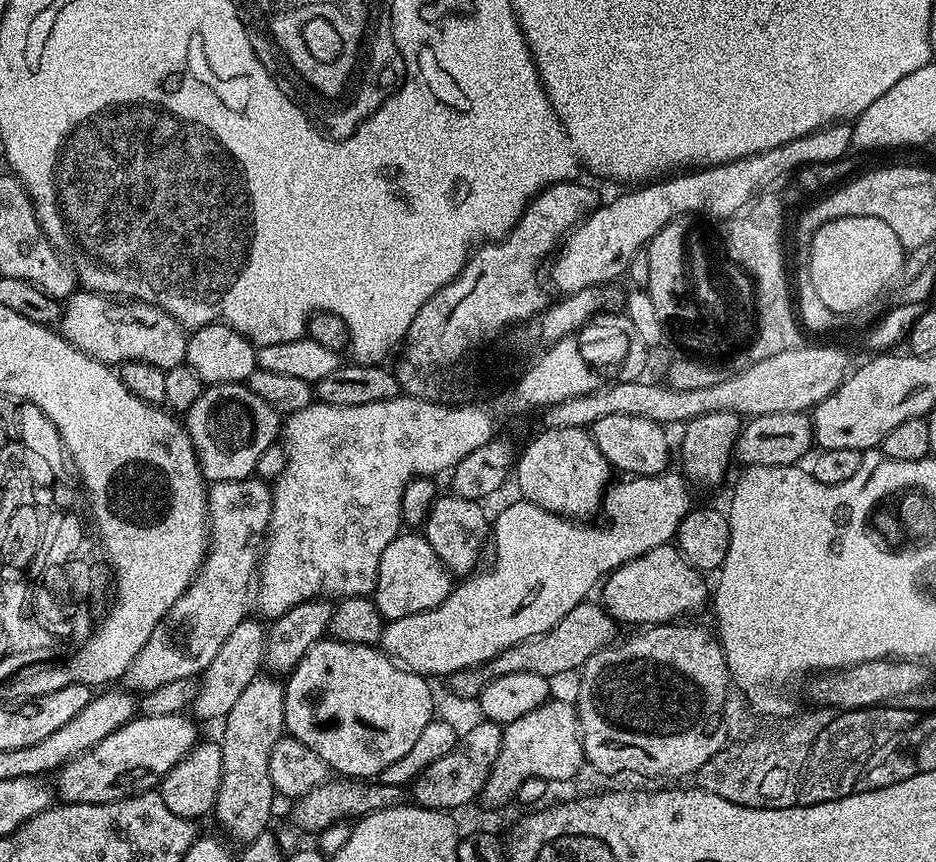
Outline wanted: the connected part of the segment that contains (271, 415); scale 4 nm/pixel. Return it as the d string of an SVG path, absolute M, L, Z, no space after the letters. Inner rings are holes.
M247 383L210 384L205 387L198 402L194 402L194 406L190 406L186 413L186 427L196 451L201 474L205 481L217 484L227 480L247 480L255 473L258 458L262 458L262 450L277 443L281 435L282 416L266 406L266 402L262 402L262 398L258 398L258 394L254 394L254 390L250 390Z

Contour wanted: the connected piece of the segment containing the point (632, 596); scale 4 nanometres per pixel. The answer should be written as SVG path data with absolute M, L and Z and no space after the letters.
M666 543L608 573L602 584L602 603L613 620L621 625L671 624L691 617L688 615L698 611L707 600L709 603L710 584L704 580L707 579L693 564L687 564L679 548Z

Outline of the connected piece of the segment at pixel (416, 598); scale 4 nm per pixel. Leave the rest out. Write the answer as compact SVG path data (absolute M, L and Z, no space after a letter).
M412 530L405 531L396 536L386 550L382 550L374 599L385 621L434 610L434 606L441 604L451 594L453 587L453 577L438 554L434 554L434 546L430 546L424 535Z

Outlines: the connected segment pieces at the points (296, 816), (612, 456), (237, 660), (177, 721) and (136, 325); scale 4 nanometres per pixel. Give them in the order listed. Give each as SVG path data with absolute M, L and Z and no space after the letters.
M332 778L319 784L314 790L310 790L295 801L296 809L292 812L292 820L297 824L295 827L301 833L304 831L319 834L325 832L331 824L352 822L357 818L368 816L372 812L399 808L405 803L405 789L403 792L396 784L376 783L380 782L361 782L356 778Z
M608 414L598 418L590 427L594 446L602 450L602 458L606 458L608 467L628 476L660 476L669 471L671 464L668 463L672 456L674 460L674 448L668 445L668 436L664 430L663 423L630 414Z
M246 618L242 622L238 622L238 626L234 626L230 638L226 638L226 642L222 642L222 650L218 650L214 662L210 662L210 666L202 674L202 679L196 689L196 697L193 698L190 705L191 715L197 721L223 721L224 717L230 714L230 710L234 710L234 702L238 702L242 690L246 690L246 686L250 686L250 682L261 675L266 628L259 619L256 619L257 621L252 619Z
M184 714L162 718L137 715L114 734L106 734L98 746L66 761L54 776L55 795L65 804L109 804L153 791L168 771L196 747L196 727L197 721Z
M77 290L67 300L63 301L58 331L64 339L69 340L78 350L82 350L90 358L101 360L102 363L109 366L119 366L128 360L137 360L167 370L176 368L186 361L189 333L178 321L170 318L170 314L166 314L160 308L155 308L153 304L121 302L116 298L102 296L98 292Z

